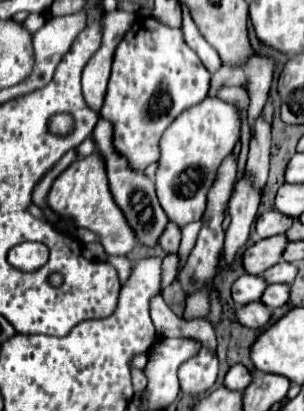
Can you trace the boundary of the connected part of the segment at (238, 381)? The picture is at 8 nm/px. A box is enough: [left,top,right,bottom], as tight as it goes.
[225,365,251,391]

